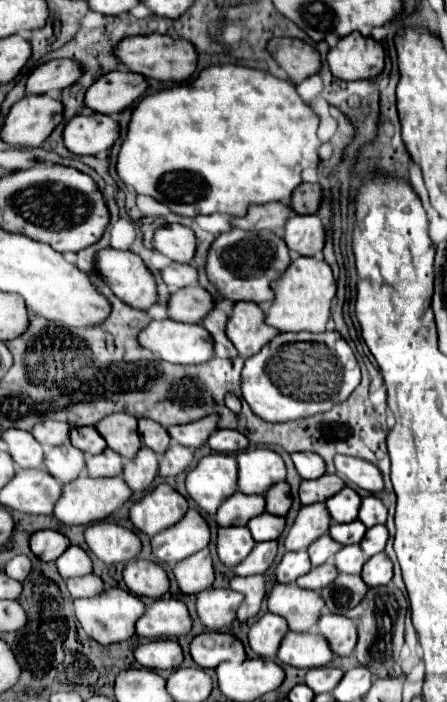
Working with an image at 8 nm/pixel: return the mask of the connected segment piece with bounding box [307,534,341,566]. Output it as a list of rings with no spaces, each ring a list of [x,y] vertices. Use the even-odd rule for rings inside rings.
[[[329,534],[321,536],[319,540],[315,540],[311,546],[309,546],[309,558],[311,558],[311,564],[313,566],[321,566],[323,562],[327,562],[331,556],[335,556],[335,552],[341,548],[341,544],[337,544]]]

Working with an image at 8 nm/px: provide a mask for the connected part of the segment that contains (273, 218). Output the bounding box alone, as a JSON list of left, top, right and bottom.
[231,202,293,236]

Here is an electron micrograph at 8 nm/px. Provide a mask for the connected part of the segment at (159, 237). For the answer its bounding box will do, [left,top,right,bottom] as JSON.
[153,224,195,262]

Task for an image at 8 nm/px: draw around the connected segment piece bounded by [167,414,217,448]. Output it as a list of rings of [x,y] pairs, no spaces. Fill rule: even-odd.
[[[215,414],[213,416],[205,416],[203,420],[197,420],[197,422],[183,424],[183,426],[169,426],[167,432],[175,440],[171,440],[170,446],[171,444],[177,444],[172,442],[179,442],[185,448],[199,448],[201,444],[207,442],[209,434],[215,428],[217,428],[217,416]]]

